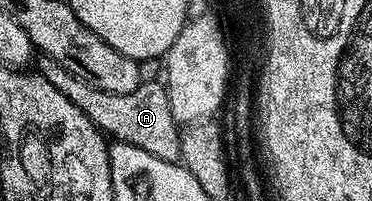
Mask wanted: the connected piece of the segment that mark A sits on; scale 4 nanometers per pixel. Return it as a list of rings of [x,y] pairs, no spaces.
[[[42,56],[37,62],[37,69],[48,80],[48,84],[64,92],[64,96],[68,96],[68,100],[72,100],[72,104],[76,104],[76,108],[80,108],[80,112],[84,112],[84,116],[88,116],[91,124],[97,126],[103,135],[109,136],[115,142],[136,144],[136,148],[144,148],[144,152],[152,152],[152,156],[160,160],[179,161],[174,155],[174,137],[180,133],[180,124],[172,116],[172,104],[161,81],[141,82],[127,94],[104,92],[90,82],[85,82],[83,78],[72,76],[72,72],[56,64],[56,60]]]

